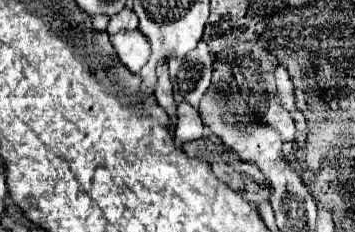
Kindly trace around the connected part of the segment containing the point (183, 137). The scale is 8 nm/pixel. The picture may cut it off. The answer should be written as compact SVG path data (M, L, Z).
M180 104L178 106L178 124L176 124L176 144L186 144L192 140L202 138L204 134L204 124L200 114L190 106L190 104Z

